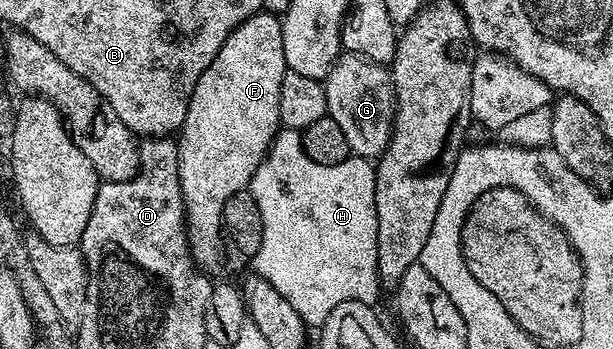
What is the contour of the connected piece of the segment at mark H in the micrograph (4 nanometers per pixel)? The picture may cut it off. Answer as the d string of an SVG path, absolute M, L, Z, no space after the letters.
M281 129L277 133L268 155L262 160L260 167L252 177L251 192L254 200L258 200L258 212L262 212L262 248L258 248L254 259L255 273L269 282L291 306L300 313L305 326L319 328L323 326L326 316L338 308L346 300L358 300L369 304L376 304L382 294L382 287L378 270L378 214L375 211L375 165L367 158L350 156L342 160L342 164L318 164L310 160L304 151L304 139L299 130Z

